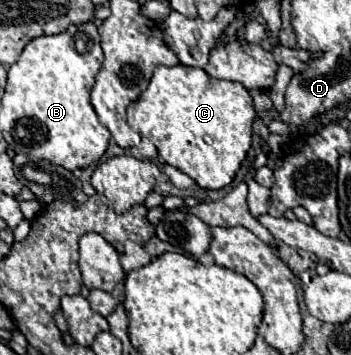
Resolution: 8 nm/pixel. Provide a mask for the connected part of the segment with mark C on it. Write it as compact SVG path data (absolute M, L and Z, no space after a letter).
M159 65L149 81L149 87L127 107L127 121L129 127L139 131L143 137L151 139L159 151L159 157L167 163L177 167L179 171L187 173L199 187L203 189L221 189L227 187L235 173L241 167L249 147L251 147L251 125L255 119L253 99L249 91L233 81L219 81L207 77L207 73L199 67L175 65L165 67Z

